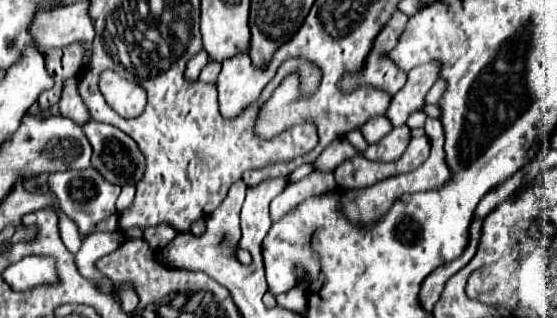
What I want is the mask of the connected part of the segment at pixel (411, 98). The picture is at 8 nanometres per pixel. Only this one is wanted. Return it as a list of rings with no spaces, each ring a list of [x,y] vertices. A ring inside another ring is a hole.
[[[424,63],[408,73],[406,85],[402,87],[402,91],[394,95],[390,107],[384,113],[384,117],[392,123],[392,127],[404,125],[412,111],[424,109],[424,97],[436,83],[436,79],[438,79],[436,63]]]

